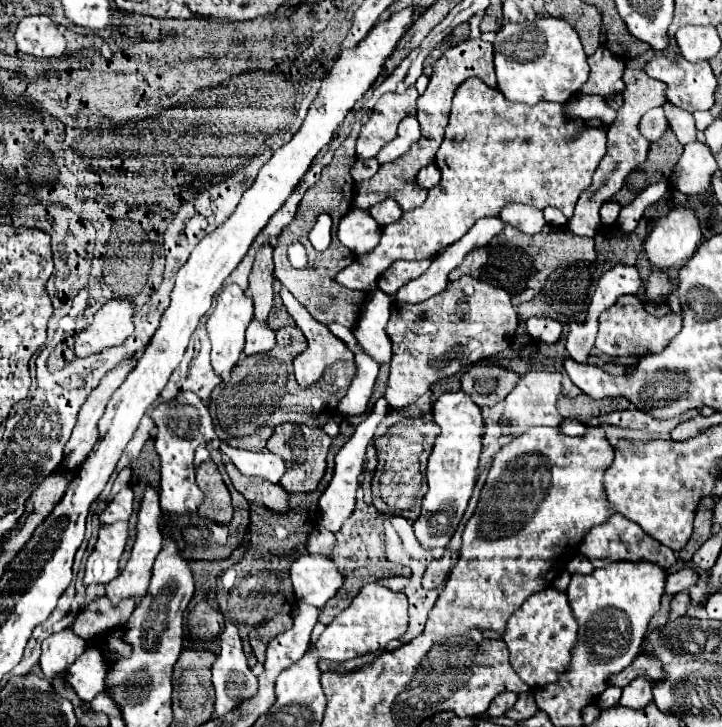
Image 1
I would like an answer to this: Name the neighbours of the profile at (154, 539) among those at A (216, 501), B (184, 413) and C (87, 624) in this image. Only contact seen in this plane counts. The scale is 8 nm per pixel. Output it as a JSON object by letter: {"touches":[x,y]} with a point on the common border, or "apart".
{"A":"apart","B":{"touches":[158,502]},"C":{"touches":[119,603]}}

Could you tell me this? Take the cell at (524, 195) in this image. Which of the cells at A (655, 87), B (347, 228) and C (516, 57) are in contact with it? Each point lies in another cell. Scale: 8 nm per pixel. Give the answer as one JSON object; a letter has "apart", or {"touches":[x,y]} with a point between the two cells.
{"A":{"touches":[592,174]},"B":{"touches":[372,248]},"C":{"touches":[528,104]}}

